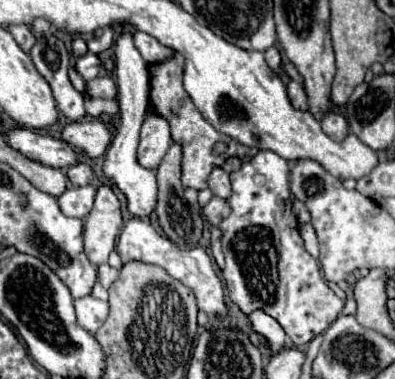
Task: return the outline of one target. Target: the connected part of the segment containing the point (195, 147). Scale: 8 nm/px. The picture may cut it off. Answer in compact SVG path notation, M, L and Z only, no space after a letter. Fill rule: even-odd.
M175 53L171 59L157 63L151 69L151 103L155 105L155 111L163 115L171 125L171 137L173 141L181 143L183 147L183 187L191 189L205 189L207 179L215 167L221 167L227 157L215 153L215 143L221 139L221 133L215 131L197 111L191 97L183 89L183 69L185 59L181 53Z

